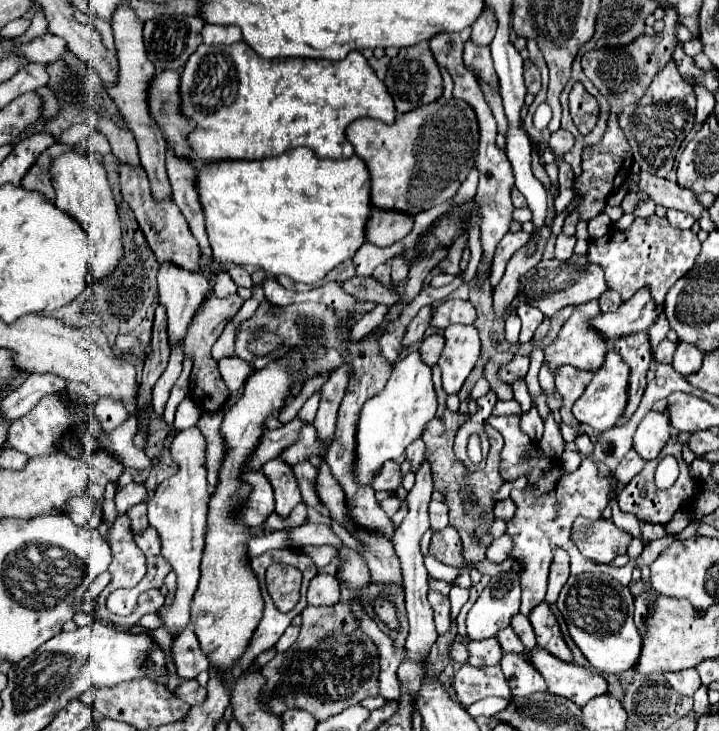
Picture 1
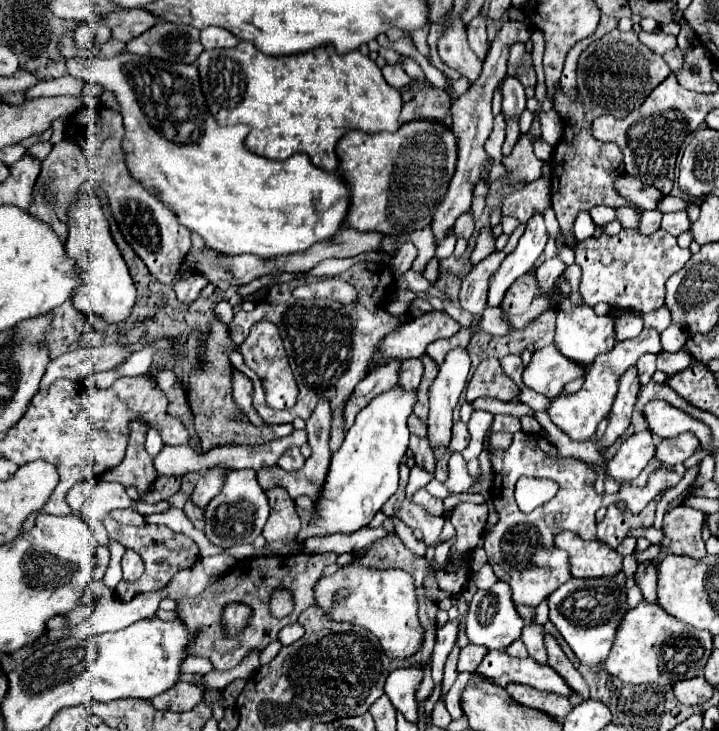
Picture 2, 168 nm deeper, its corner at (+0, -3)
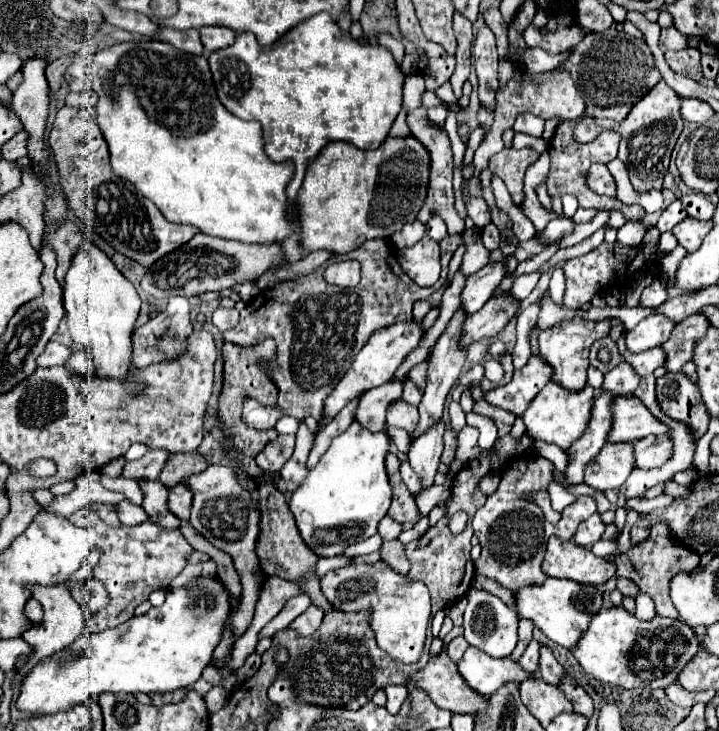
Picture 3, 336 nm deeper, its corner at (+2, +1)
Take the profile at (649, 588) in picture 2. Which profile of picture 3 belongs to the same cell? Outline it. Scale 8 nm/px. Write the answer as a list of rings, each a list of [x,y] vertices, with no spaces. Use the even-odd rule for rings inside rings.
[[[638,592],[638,596],[636,596],[636,616],[638,616],[640,620],[648,620],[648,618],[654,618],[654,616],[656,616],[656,612],[654,612],[654,602],[652,602],[652,598],[650,598],[648,594],[644,594],[644,592]]]

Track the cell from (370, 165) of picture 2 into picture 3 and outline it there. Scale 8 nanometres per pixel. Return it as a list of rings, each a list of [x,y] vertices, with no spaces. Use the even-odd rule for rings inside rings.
[[[416,136],[386,138],[376,150],[360,150],[350,142],[330,142],[322,148],[318,158],[310,164],[304,184],[298,192],[298,214],[302,238],[300,244],[306,252],[318,248],[346,254],[360,248],[372,238],[390,238],[390,234],[402,230],[406,222],[414,222],[426,200],[426,188],[430,180],[430,152]]]

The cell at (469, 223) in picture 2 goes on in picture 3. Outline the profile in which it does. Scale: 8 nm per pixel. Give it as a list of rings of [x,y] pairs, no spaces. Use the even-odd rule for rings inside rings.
[[[544,72],[544,74],[518,74],[514,80],[510,80],[504,88],[498,88],[496,92],[496,118],[494,118],[494,124],[486,136],[486,140],[480,144],[480,148],[476,150],[474,154],[474,174],[468,178],[468,194],[470,196],[476,196],[476,198],[482,198],[482,190],[480,190],[480,174],[484,168],[488,168],[488,162],[490,162],[490,156],[498,154],[504,144],[502,144],[502,132],[512,128],[516,116],[520,112],[534,112],[536,116],[548,120],[548,118],[562,118],[562,120],[576,120],[584,114],[584,100],[582,96],[578,94],[572,78],[566,74],[566,72]],[[534,78],[540,78],[542,80],[542,86],[540,88],[534,88],[532,80]]]

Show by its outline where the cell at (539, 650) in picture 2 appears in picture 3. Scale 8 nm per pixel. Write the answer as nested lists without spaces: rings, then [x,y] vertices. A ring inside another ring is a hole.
[[[540,646],[540,676],[542,676],[542,680],[556,686],[560,682],[562,670],[564,668],[554,658],[554,652],[548,646]]]

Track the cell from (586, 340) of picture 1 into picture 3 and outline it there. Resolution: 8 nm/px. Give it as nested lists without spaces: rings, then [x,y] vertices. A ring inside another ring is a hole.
[[[532,356],[524,368],[514,370],[514,376],[508,384],[486,392],[484,398],[494,406],[522,416],[530,400],[534,400],[546,382],[550,382],[550,364],[546,364],[542,356]]]

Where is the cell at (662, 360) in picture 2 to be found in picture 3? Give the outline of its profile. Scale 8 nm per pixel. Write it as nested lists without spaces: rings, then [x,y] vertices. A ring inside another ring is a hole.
[[[624,328],[622,336],[620,336],[618,340],[618,350],[620,350],[620,354],[624,356],[624,360],[632,364],[632,368],[636,370],[638,376],[644,378],[644,376],[652,374],[658,366],[664,366],[664,364],[666,364],[666,352],[662,352],[660,346],[658,346],[658,348],[650,348],[650,350],[640,352],[640,354],[632,354],[625,346],[626,332],[628,332],[628,330]]]

